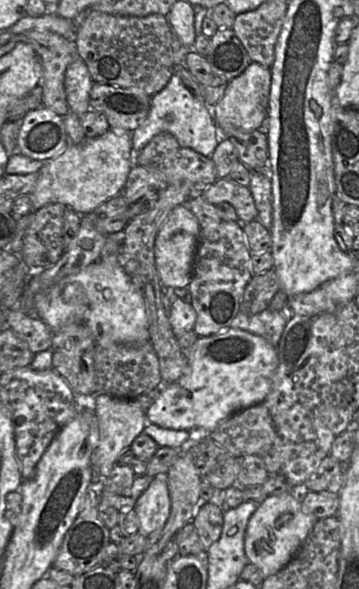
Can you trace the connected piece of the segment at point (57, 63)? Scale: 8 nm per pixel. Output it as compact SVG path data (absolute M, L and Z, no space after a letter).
M29 31L25 34L17 36L23 36L22 41L27 41L34 48L41 62L42 78L40 80L40 85L43 89L43 106L51 109L60 116L65 116L69 112L69 106L65 92L65 72L67 67L79 57L75 41L67 40L60 34L51 31Z

